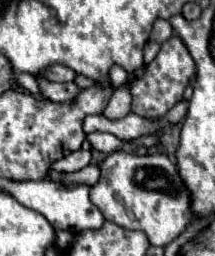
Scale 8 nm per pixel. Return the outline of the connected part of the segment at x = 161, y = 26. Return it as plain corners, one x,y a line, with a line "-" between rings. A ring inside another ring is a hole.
158,19
158,21
154,23
152,33
150,33
150,41
162,43
162,41
166,41
166,39
170,39
170,23
164,21
164,19

